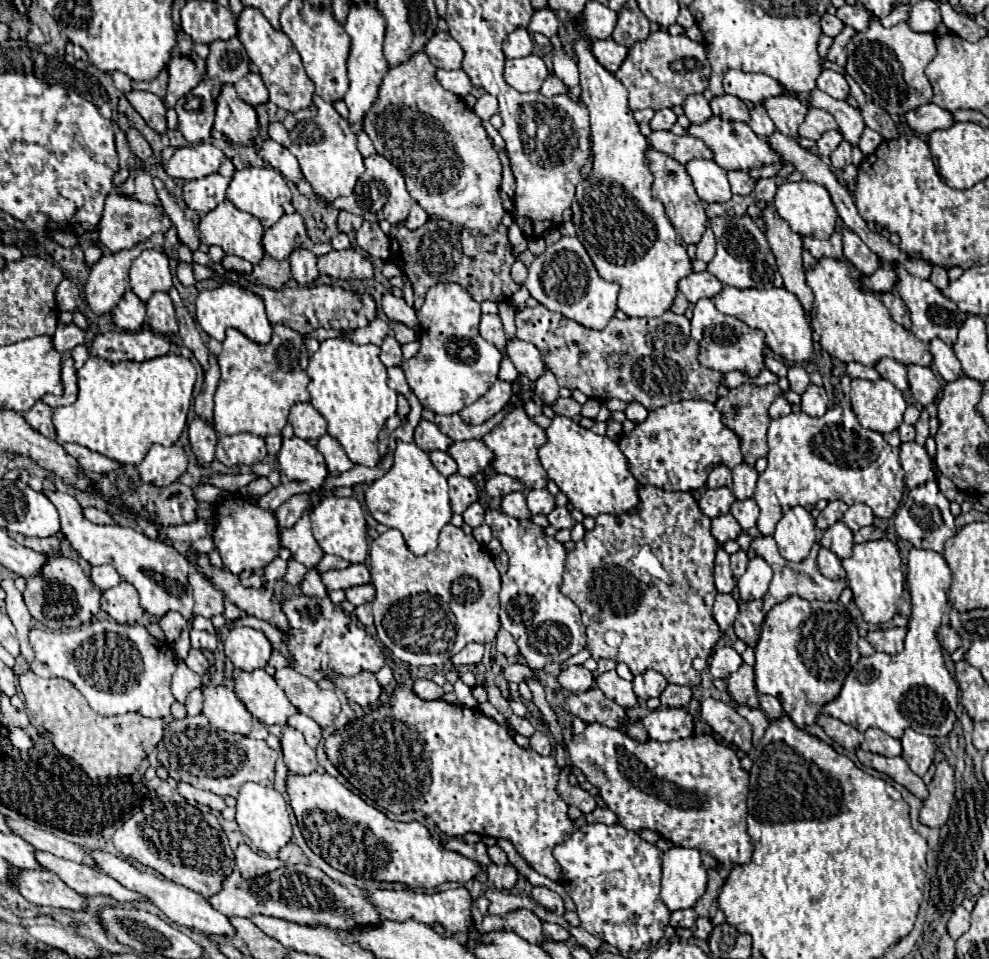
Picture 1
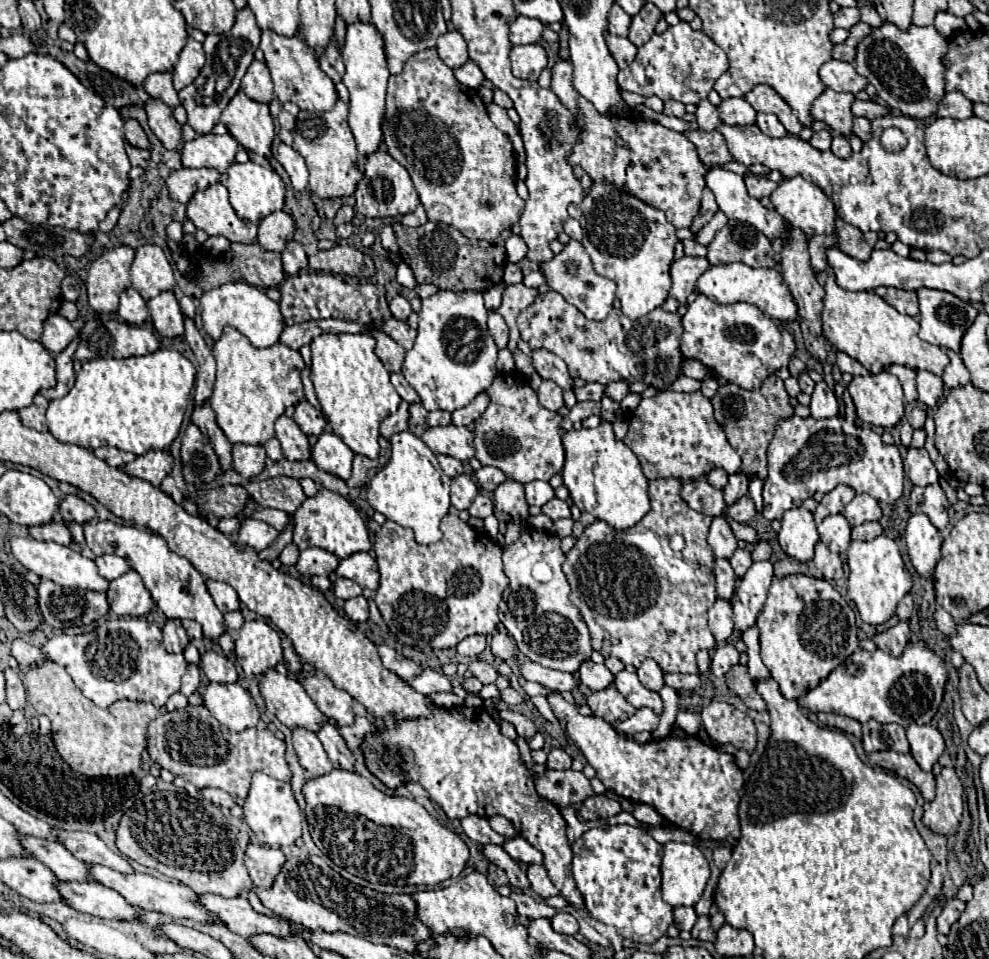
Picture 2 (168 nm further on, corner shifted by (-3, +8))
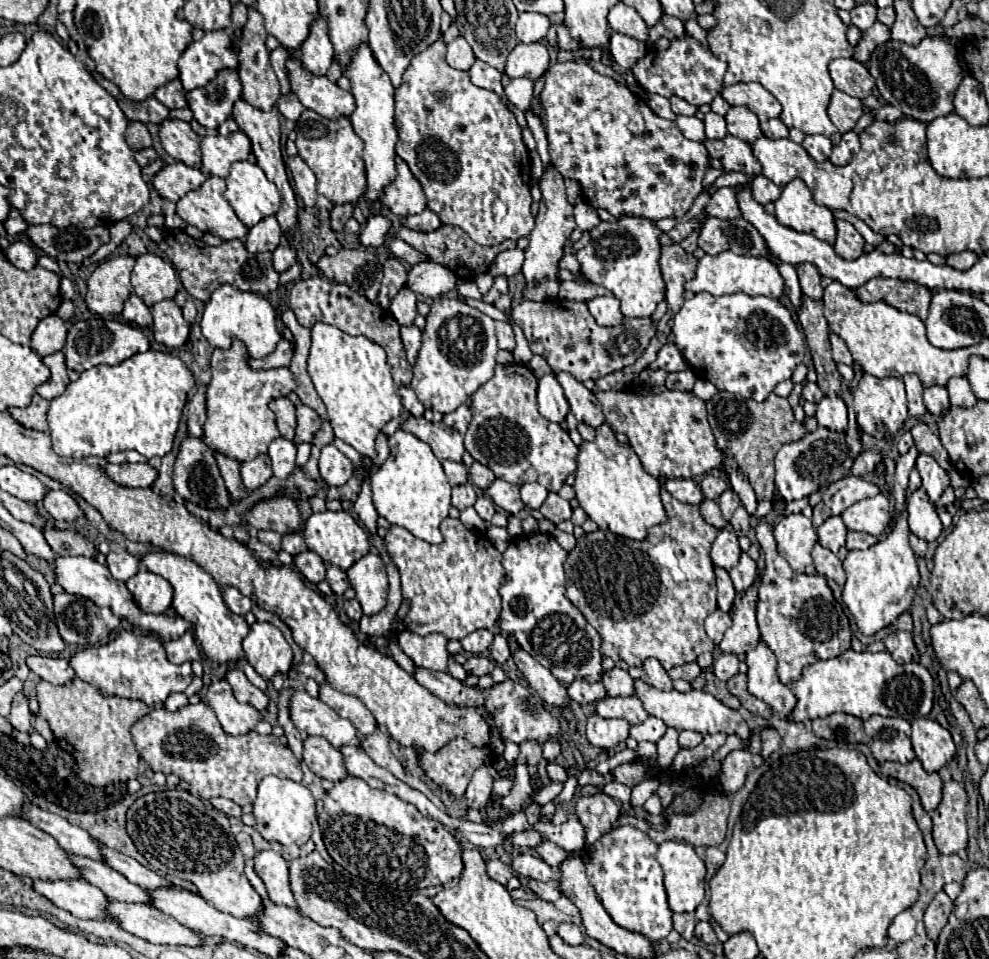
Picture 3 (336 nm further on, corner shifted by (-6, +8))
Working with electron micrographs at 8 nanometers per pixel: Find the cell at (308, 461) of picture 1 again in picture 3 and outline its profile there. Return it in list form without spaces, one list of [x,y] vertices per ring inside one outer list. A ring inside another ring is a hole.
[[[284,396],[276,398],[270,404],[270,410],[276,414],[276,424],[280,430],[280,436],[286,440],[294,438],[294,428],[296,428],[296,416],[294,416],[294,404]]]

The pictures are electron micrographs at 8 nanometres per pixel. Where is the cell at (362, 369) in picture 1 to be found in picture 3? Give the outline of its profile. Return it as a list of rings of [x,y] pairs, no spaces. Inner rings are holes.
[[[316,322],[312,326],[312,346],[306,370],[328,408],[334,436],[350,444],[362,456],[374,458],[374,440],[378,432],[386,422],[402,414],[402,402],[390,376],[384,348],[366,336],[350,336],[336,326]]]

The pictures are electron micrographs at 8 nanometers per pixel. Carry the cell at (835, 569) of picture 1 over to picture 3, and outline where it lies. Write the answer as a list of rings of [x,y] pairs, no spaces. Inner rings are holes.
[[[816,544],[812,548],[812,558],[814,558],[814,566],[816,566],[816,572],[824,578],[832,578],[838,586],[844,584],[846,580],[846,574],[844,574],[844,568],[842,568],[842,562],[824,546]]]

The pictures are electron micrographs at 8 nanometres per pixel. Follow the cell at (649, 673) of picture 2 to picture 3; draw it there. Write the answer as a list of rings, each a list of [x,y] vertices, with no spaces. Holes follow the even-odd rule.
[[[648,658],[644,662],[644,680],[648,684],[652,684],[654,688],[660,688],[660,690],[672,690],[672,678],[668,676],[668,672],[662,668],[662,664],[656,660],[656,658]]]

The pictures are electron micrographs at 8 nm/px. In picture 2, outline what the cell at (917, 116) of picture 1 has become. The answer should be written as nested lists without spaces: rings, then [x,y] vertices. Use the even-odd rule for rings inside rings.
[[[947,92],[937,108],[937,118],[965,120],[973,116],[973,102],[969,102],[961,92]]]

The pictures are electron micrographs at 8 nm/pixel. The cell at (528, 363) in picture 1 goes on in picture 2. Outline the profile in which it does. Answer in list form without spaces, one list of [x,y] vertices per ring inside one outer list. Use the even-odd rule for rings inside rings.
[[[537,348],[531,352],[531,364],[541,378],[555,380],[563,390],[573,388],[573,380],[567,372],[567,364],[557,354],[553,354],[545,348]]]

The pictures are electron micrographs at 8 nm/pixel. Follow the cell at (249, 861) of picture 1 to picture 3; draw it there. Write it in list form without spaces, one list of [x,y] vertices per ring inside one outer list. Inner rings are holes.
[[[264,850],[254,856],[254,870],[266,884],[268,896],[278,906],[296,908],[296,900],[288,882],[288,864],[274,850]]]

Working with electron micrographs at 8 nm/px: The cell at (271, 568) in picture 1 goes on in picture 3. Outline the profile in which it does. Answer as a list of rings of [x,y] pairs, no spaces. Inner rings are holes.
[[[294,532],[294,534],[286,534],[282,538],[282,550],[286,550],[288,554],[296,556],[300,552],[306,552],[306,544],[304,544],[304,536],[300,532]]]

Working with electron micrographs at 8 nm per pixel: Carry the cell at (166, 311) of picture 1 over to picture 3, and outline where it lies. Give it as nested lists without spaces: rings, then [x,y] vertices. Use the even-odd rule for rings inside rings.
[[[162,300],[152,306],[154,340],[168,348],[180,348],[188,340],[190,324],[184,320],[180,306],[174,300]]]

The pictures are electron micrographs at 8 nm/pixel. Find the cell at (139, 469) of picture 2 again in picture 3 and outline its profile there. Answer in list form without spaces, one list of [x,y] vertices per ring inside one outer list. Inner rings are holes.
[[[148,462],[146,464],[102,464],[104,474],[114,480],[120,486],[126,488],[146,488],[152,486],[152,482],[156,480],[158,472],[156,468],[152,468]]]

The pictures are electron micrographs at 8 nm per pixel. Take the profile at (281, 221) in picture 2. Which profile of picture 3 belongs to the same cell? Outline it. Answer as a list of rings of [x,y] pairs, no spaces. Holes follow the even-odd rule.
[[[268,216],[248,230],[244,246],[248,248],[250,254],[258,254],[258,252],[266,252],[266,250],[272,252],[280,244],[282,236],[284,234],[282,234],[278,220],[274,216]]]

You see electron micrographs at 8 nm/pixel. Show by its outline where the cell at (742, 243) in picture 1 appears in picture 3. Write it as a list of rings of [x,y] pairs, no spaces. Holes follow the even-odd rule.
[[[706,216],[700,228],[698,246],[706,254],[720,254],[724,250],[732,250],[734,254],[750,254],[764,256],[766,244],[758,230],[744,218],[720,220],[714,216]]]

